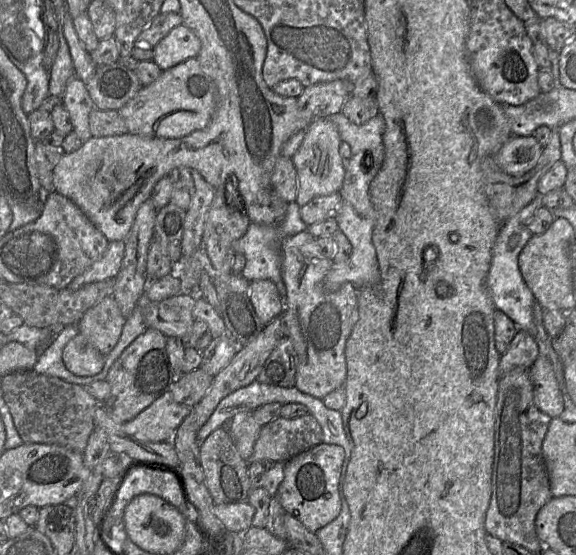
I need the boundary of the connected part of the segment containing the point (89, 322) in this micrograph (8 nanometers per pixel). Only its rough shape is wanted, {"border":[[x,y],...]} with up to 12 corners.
{"border":[[115,298],[90,307],[79,333],[105,356],[126,320]]}

